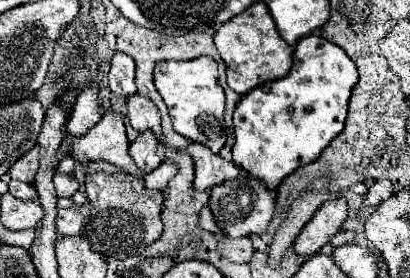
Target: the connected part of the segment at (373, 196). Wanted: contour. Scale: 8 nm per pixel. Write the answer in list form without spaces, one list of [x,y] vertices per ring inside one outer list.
[[[387,179],[375,181],[375,183],[369,187],[367,195],[365,195],[365,205],[371,205],[371,207],[381,205],[381,203],[387,201],[391,195],[393,195],[393,185],[391,185],[391,181],[387,181]]]

